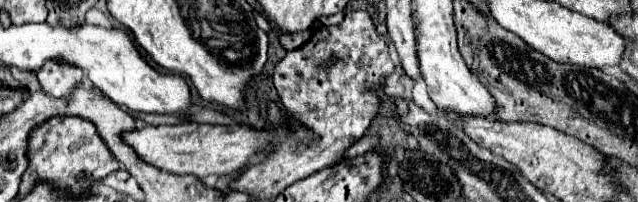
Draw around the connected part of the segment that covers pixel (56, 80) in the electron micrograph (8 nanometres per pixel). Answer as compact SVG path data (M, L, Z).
M53 61L45 63L39 73L37 73L43 91L51 97L69 97L69 93L81 83L83 71L79 67L69 67L69 65L57 65Z

